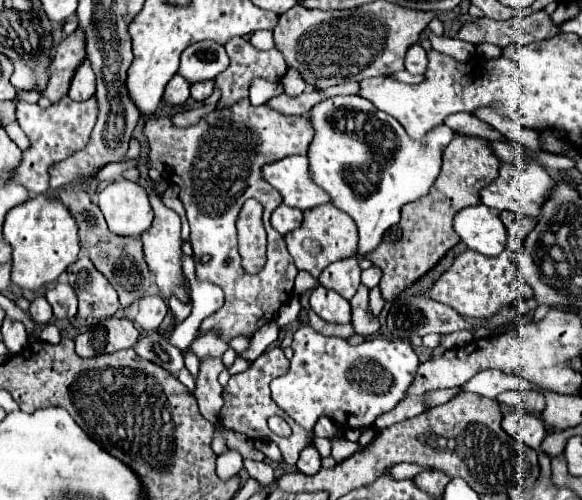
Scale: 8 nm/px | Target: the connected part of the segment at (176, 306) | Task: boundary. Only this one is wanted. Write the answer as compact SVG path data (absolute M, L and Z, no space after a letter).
M174 296L169 299L168 305L172 312L172 317L177 323L184 321L190 315L190 312L192 310L191 300L190 302L184 304Z

